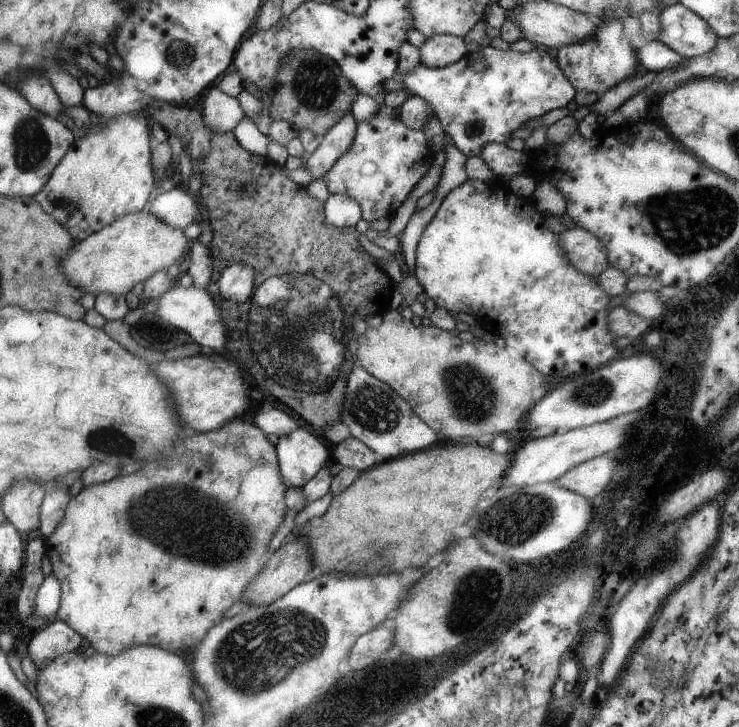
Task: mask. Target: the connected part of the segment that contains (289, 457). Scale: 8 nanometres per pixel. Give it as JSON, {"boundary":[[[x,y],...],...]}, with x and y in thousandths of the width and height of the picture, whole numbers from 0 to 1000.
{"boundary":[[[409,587],[382,598],[373,619],[378,620],[384,663],[390,671],[409,671],[414,667],[437,644],[447,627],[444,616]]]}

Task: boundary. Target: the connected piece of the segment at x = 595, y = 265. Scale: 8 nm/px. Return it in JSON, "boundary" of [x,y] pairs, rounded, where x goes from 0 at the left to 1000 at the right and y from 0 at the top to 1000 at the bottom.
{"boundary":[[[778,312],[758,320],[758,336],[769,360],[788,377],[808,381],[824,366],[821,338],[801,318]]]}

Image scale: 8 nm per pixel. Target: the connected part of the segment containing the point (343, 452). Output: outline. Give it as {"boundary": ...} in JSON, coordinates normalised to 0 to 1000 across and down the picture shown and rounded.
{"boundary":[[[476,600],[451,612],[449,627],[463,641],[482,645],[484,649],[497,648],[517,633],[516,627]]]}

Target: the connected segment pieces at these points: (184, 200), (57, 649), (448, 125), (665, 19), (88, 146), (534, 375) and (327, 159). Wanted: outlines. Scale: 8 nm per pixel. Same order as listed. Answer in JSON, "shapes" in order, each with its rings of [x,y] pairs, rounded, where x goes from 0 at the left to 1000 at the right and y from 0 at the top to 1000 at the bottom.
{"shapes":[[[[240,259],[215,267],[203,281],[210,297],[238,315],[252,315],[263,307],[268,294],[276,296],[273,283],[265,281],[250,260]]],[[[76,853],[50,867],[38,887],[38,902],[50,922],[83,900],[111,894],[108,883],[112,875],[97,867],[92,857]]],[[[662,62],[647,72],[633,73],[622,84],[604,92],[586,94],[568,88],[543,110],[560,131],[579,140],[598,169],[602,183],[632,217],[650,213],[654,202],[664,195],[683,197],[685,193],[691,191],[690,184],[696,179],[709,176],[710,168],[746,151],[767,146],[781,129],[778,118],[766,107],[758,94],[748,70],[737,65],[705,73]]],[[[920,3],[899,11],[892,26],[892,55],[926,80],[950,77],[969,63],[973,50],[946,19]]],[[[166,155],[146,164],[145,173],[135,182],[112,182],[111,188],[92,206],[85,221],[76,228],[69,249],[45,271],[64,294],[91,314],[101,331],[115,330],[160,300],[188,292],[199,283],[203,264],[208,259],[208,242],[203,228],[202,166],[199,157],[188,160],[183,155]]],[[[532,425],[518,433],[516,448],[497,451],[494,459],[486,462],[486,473],[482,495],[488,505],[533,534],[579,586],[610,608],[618,608],[628,600],[633,602],[658,598],[660,594],[690,594],[704,580],[704,575],[720,563],[723,536],[736,525],[733,513],[720,499],[690,491],[682,477],[674,476],[663,465],[625,470],[617,459],[587,447],[581,451],[560,448],[556,440],[549,440]]],[[[470,155],[436,190],[429,206],[411,219],[411,228],[425,246],[437,246],[438,239],[456,226],[456,221],[474,205],[483,182],[479,160]]]]}

